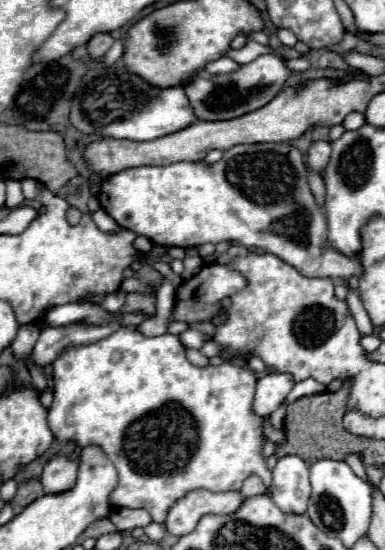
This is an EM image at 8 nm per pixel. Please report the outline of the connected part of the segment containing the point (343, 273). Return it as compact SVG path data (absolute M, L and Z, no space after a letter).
M256 143L256 145L236 145L232 149L228 149L224 153L224 157L218 163L208 165L206 161L194 161L194 163L174 163L174 165L166 165L166 167L136 167L136 169L124 169L116 175L110 175L102 181L100 185L100 193L98 193L98 201L102 205L102 209L122 227L128 231L134 231L136 235L146 237L150 243L160 245L160 247L198 247L204 243L222 243L222 241L238 241L240 245L248 247L248 249L262 249L266 253L272 253L276 257L280 257L282 261L286 261L288 265L292 265L294 269L298 269L302 275L306 277L330 277L330 279L352 279L352 277L362 277L364 269L360 265L358 259L346 259L346 255L338 255L338 251L330 251L330 247L326 247L326 219L322 219L322 209L320 205L316 205L310 187L308 187L308 177L306 177L306 165L304 159L300 155L300 151L296 147L292 147L290 143Z

